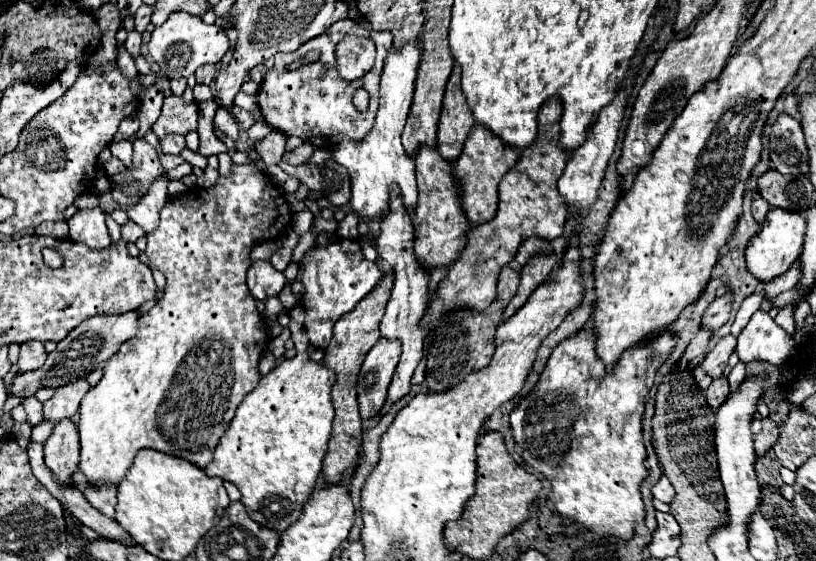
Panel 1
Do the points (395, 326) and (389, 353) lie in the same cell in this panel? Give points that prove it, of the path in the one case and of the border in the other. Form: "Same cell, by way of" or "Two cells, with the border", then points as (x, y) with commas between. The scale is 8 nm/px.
Two cells, with the border (380, 413), (387, 401), (388, 389), (402, 352), (399, 341), (382, 337)

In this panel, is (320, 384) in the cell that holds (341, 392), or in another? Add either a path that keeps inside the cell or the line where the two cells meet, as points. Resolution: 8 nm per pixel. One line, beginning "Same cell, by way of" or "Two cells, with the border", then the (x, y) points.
Two cells, with the border (322, 470), (334, 420), (334, 408), (331, 402), (330, 391), (335, 377), (335, 373), (332, 373), (332, 370), (323, 366), (322, 363)

